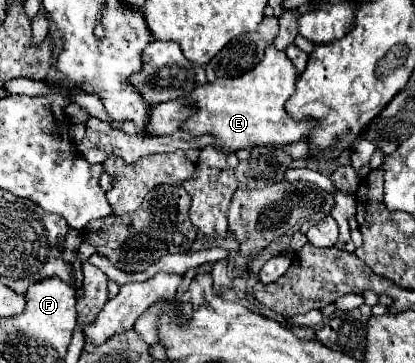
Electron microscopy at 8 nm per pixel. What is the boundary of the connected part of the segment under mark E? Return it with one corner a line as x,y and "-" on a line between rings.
271,45
269,51
265,51
265,59
253,71
195,87
187,99
197,105
197,113
189,117
181,129
191,131
193,135
215,135
217,147
225,153
233,153
249,145
289,145
305,141
311,135
311,129
317,127
317,119
297,121
285,111
285,103
295,93
297,79
299,71
285,51
277,51

